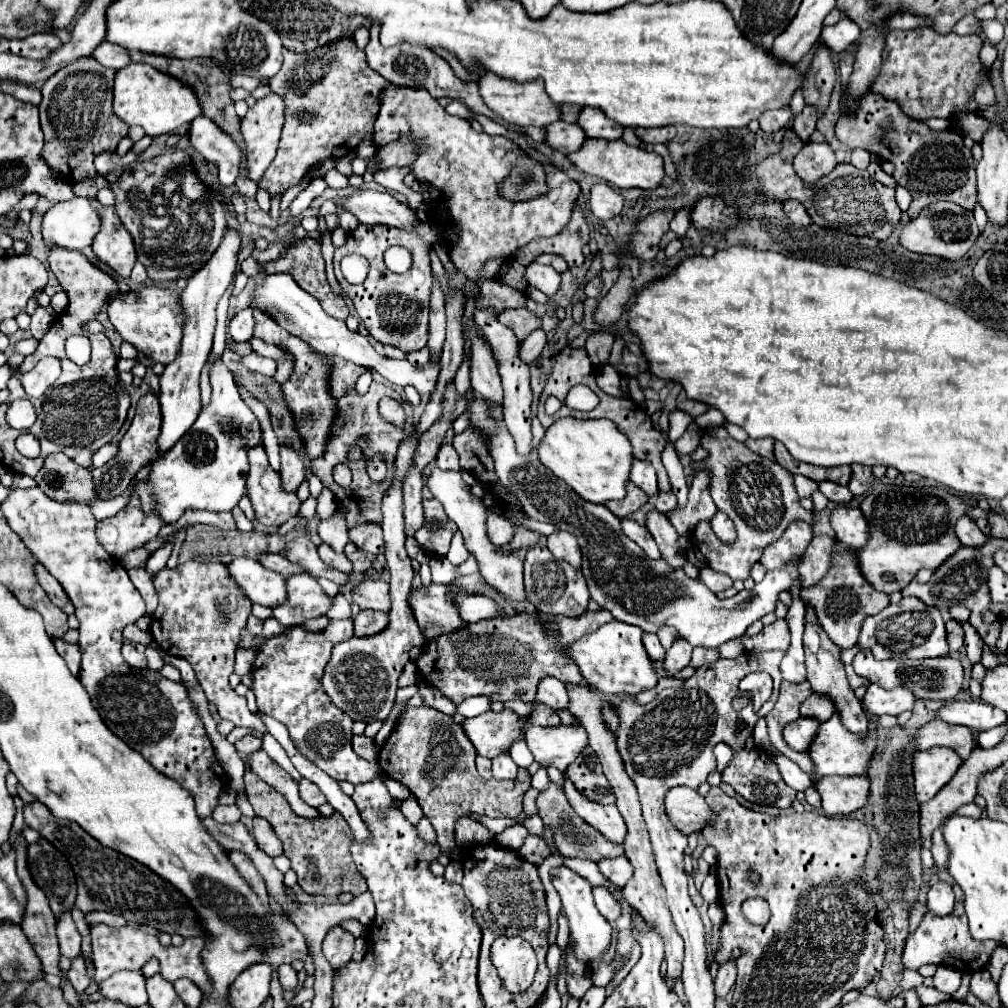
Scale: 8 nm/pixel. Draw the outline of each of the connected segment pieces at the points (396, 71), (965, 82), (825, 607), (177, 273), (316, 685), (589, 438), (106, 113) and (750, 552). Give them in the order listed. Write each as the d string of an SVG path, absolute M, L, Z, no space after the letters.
M372 23L370 27L370 43L366 45L366 59L368 65L378 71L386 81L390 81L392 85L402 85L402 87L414 87L414 89L426 89L432 97L440 99L440 97L448 97L448 99L464 99L468 103L468 107L476 113L482 113L502 125L506 125L498 115L490 113L490 109L486 105L482 105L482 99L478 95L476 83L462 83L452 67L434 51L426 49L426 47L412 47L412 45L398 45L398 47L382 47L378 41L378 23Z
M926 27L890 31L886 35L886 59L870 91L896 101L906 115L912 115L912 119L950 117L956 111L978 111L972 95L978 83L978 71L982 71L978 59L980 47L980 35L938 35Z
M836 543L834 547L834 557L832 557L832 567L828 575L814 585L812 589L802 589L800 595L802 599L816 609L816 615L820 619L820 625L828 633L828 637L840 647L840 649L850 649L856 645L862 621L868 615L880 613L888 605L888 597L884 593L878 593L858 571L858 565L854 563L854 553L850 547L844 543Z
M166 153L144 163L134 163L124 169L120 181L112 185L118 217L132 235L138 261L146 267L154 283L194 275L194 271L204 267L206 259L214 255L226 231L220 197L204 189L188 163L188 153Z
M330 621L326 635L306 635L306 629L296 625L274 635L258 645L252 665L252 691L258 699L258 709L286 725L296 749L316 763L336 781L364 783L380 773L378 763L368 763L352 749L352 717L338 709L322 689L322 675L330 661L332 647L354 635L352 621Z
M558 419L546 429L542 443L538 443L538 459L546 469L590 503L604 503L626 495L632 445L610 419Z
M90 55L62 67L62 71L56 71L42 87L42 103L38 107L44 131L42 159L70 185L94 177L94 157L106 151L116 151L120 139L128 135L128 125L118 121L112 111L114 73L114 69L102 67Z
M710 427L702 433L700 445L708 451L704 461L696 461L692 465L694 473L708 471L710 473L710 493L720 511L724 511L736 525L736 541L732 545L722 543L710 523L700 521L694 529L694 545L708 561L708 567L714 571L722 571L732 579L748 579L754 563L758 563L766 545L774 543L792 521L806 521L814 527L814 513L800 507L800 499L794 489L794 475L782 469L772 459L760 457L750 451L744 443L732 439L724 427Z

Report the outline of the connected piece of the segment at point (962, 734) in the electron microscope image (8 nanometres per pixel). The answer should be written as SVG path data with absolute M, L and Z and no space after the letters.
M934 719L930 723L926 723L924 727L920 727L912 739L914 747L920 749L928 749L928 747L950 747L954 749L962 759L970 757L970 751L974 747L974 739L972 739L972 731L968 727L962 725L950 725L950 723L942 723L940 719Z

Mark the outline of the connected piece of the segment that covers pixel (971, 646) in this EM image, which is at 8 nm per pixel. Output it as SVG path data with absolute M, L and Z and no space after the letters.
M966 621L962 623L964 631L966 631L966 637L964 637L964 647L966 647L966 653L968 653L968 659L972 663L978 663L980 661L980 655L982 655L982 637L974 631L974 627Z

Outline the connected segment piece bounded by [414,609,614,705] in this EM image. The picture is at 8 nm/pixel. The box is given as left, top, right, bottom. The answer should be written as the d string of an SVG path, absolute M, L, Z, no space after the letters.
M606 609L586 611L580 617L554 617L562 639L550 643L540 627L540 619L530 615L514 615L506 619L484 619L478 623L468 623L446 635L432 637L424 645L424 651L414 661L422 679L440 689L444 697L452 703L462 703L466 697L484 695L490 701L512 701L520 699L532 703L536 695L536 685L542 677L558 677L562 683L582 683L578 667L566 659L558 649L566 643L580 639L586 633L596 631L614 617Z

